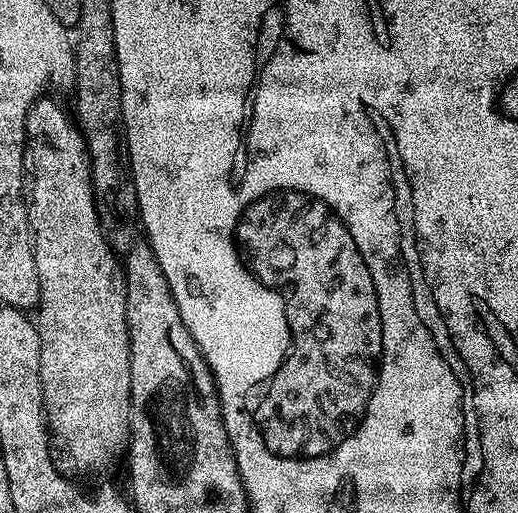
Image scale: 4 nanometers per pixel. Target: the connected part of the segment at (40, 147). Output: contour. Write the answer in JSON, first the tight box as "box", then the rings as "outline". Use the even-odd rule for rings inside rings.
{"box":[25,95,131,469],"outline":[[[49,95],[42,96],[29,109],[29,114],[25,120],[25,167],[27,170],[27,208],[29,211],[29,227],[32,230],[33,254],[35,255],[35,267],[39,271],[39,291],[41,292],[41,303],[35,313],[35,324],[37,334],[39,335],[39,343],[41,350],[39,351],[39,367],[41,368],[41,386],[43,387],[43,403],[45,404],[45,424],[49,427],[49,432],[54,438],[57,437],[65,444],[65,449],[82,465],[85,469],[105,469],[117,456],[126,452],[129,444],[129,404],[131,403],[131,351],[129,350],[129,328],[127,327],[127,299],[125,298],[125,275],[123,272],[122,262],[119,260],[118,254],[114,253],[113,248],[107,243],[105,233],[101,230],[99,223],[99,215],[95,211],[95,199],[93,198],[93,184],[91,183],[91,171],[89,170],[89,152],[85,150],[85,136],[81,134],[81,130],[74,118],[60,105],[57,101],[52,101]]]}

